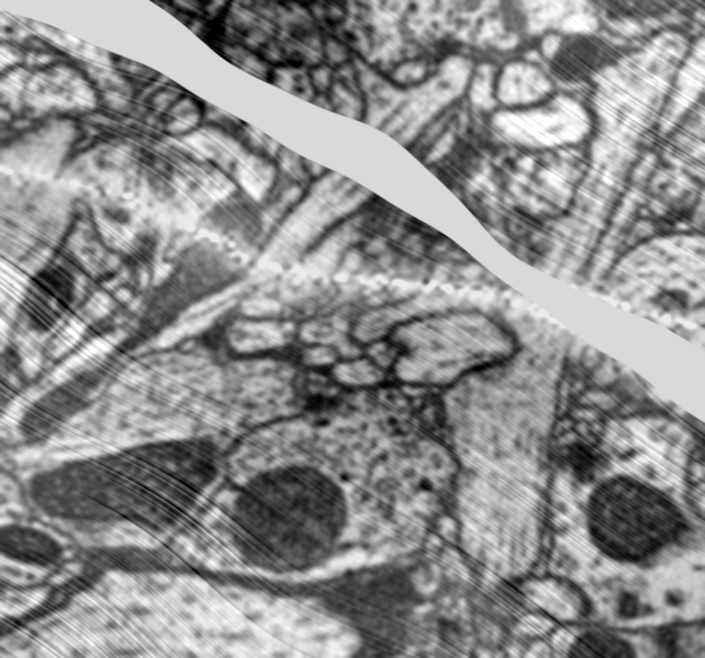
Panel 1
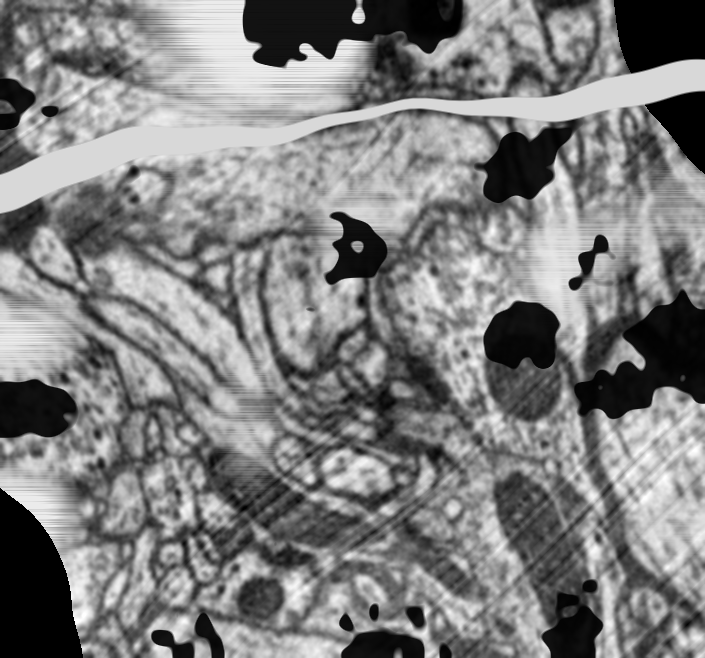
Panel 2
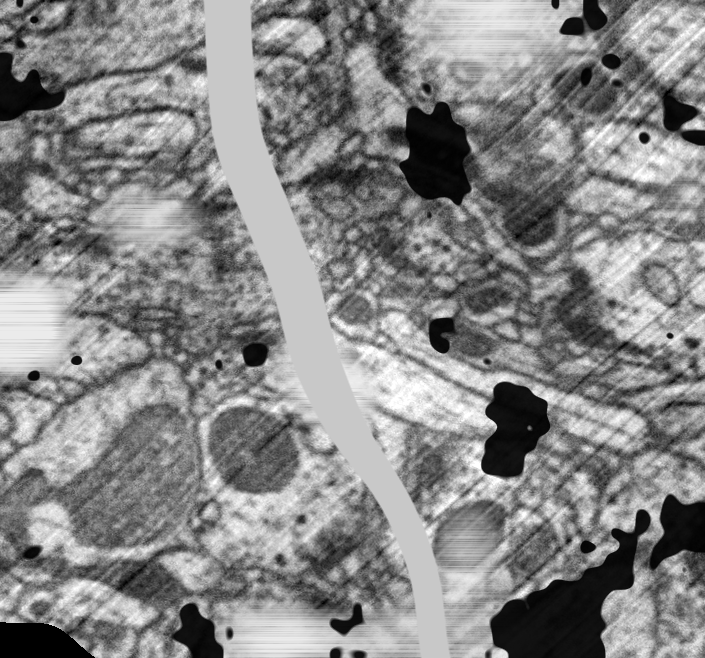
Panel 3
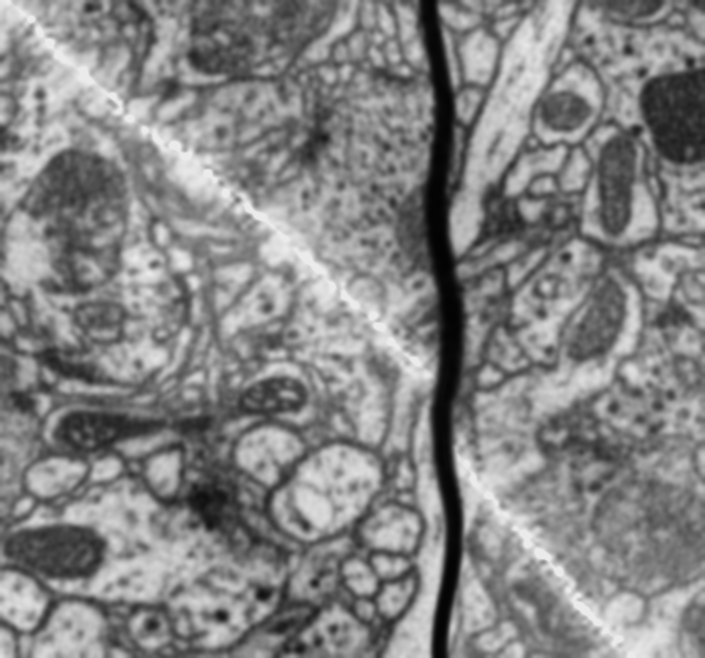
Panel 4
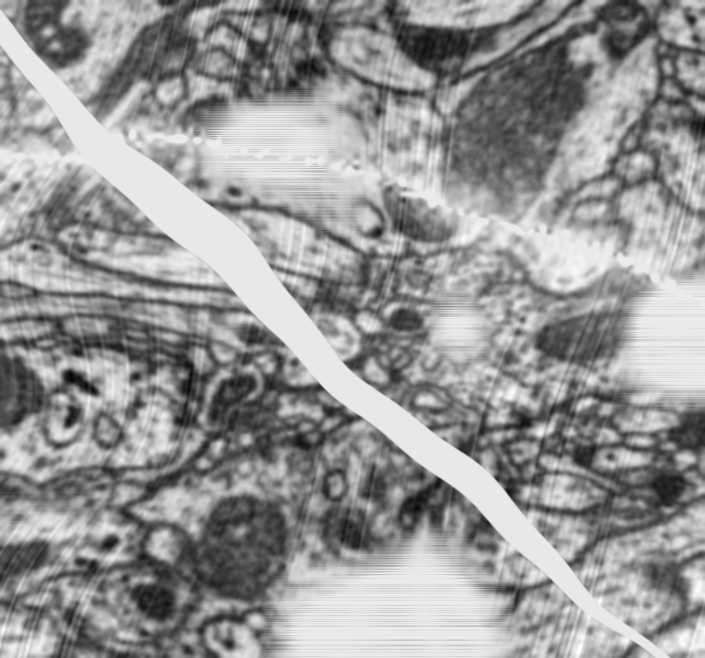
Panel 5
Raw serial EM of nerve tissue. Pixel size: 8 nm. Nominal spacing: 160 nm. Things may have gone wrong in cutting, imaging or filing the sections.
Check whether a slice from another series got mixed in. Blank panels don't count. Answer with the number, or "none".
4

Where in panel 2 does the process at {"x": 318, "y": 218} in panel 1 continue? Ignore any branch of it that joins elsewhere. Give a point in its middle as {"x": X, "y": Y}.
{"x": 11, "y": 272}

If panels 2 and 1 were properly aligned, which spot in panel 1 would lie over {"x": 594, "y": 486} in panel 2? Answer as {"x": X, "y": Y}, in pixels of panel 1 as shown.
{"x": 159, "y": 561}

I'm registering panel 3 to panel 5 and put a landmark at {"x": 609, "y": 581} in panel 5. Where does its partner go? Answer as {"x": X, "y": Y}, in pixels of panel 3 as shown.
{"x": 156, "y": 35}

